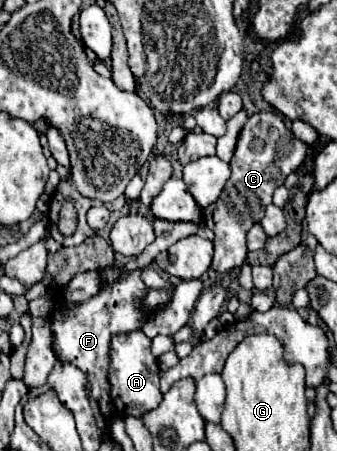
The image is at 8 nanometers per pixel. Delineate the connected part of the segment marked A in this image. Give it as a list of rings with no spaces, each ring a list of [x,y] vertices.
[[[143,331],[121,333],[113,337],[109,385],[111,385],[113,405],[121,419],[129,415],[141,419],[147,411],[155,409],[161,403],[163,395],[159,391],[159,363],[157,357],[151,353],[151,339]]]

